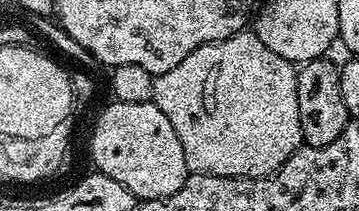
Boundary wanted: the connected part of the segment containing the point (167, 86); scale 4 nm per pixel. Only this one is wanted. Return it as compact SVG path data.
M255 32L235 33L230 39L190 51L178 67L159 74L154 83L152 100L158 111L170 119L170 127L182 143L189 173L209 173L223 177L264 177L280 168L293 151L300 148L298 119L297 66L282 59L256 38Z

